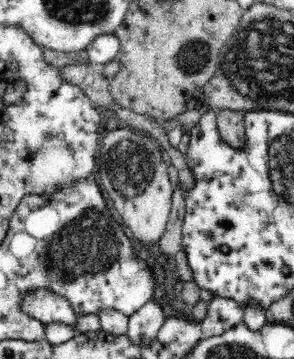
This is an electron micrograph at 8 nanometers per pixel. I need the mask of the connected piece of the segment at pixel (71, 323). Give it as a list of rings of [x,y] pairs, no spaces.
[[[36,291],[31,294],[23,305],[24,311],[28,311],[33,317],[41,319],[41,322],[49,324],[52,322],[61,323],[66,327],[72,327],[79,332],[79,317],[75,310],[61,296],[51,295],[47,291]]]

